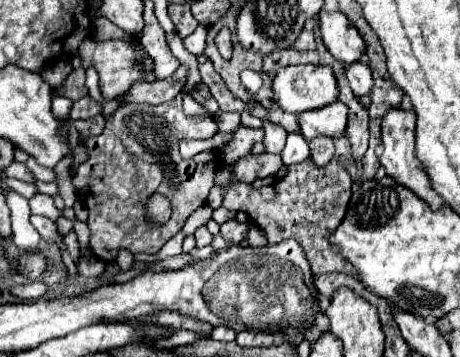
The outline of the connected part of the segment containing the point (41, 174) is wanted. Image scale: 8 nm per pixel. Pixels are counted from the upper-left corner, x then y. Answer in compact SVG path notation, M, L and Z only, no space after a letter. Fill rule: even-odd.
M29 157L29 161L25 161L25 165L27 165L27 169L29 169L39 181L55 181L53 171L51 171L49 167L41 167L33 157Z

